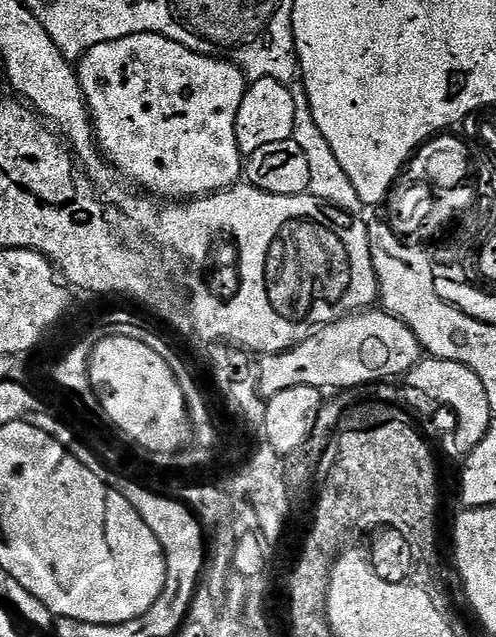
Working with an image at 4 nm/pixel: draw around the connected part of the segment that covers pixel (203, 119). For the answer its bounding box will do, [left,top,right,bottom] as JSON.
[76,34,246,200]

